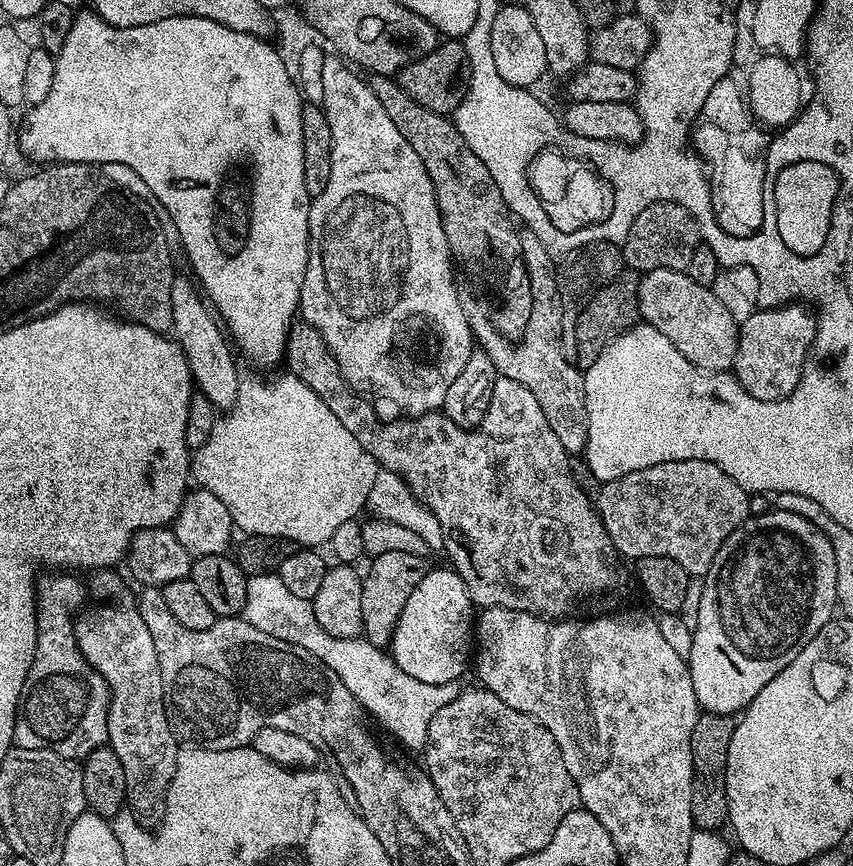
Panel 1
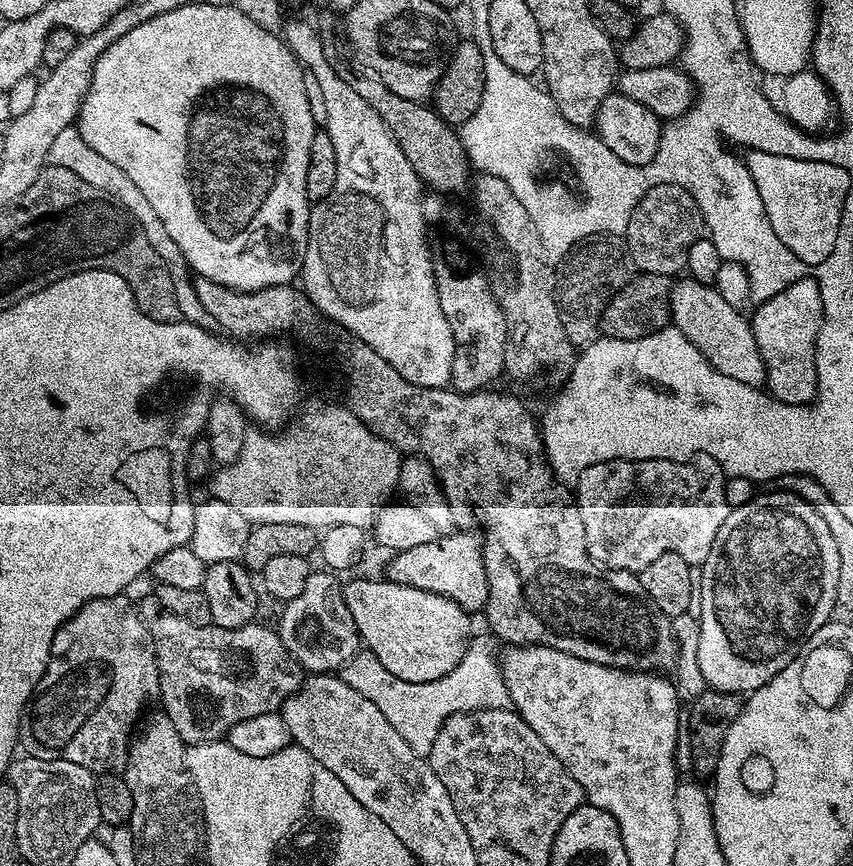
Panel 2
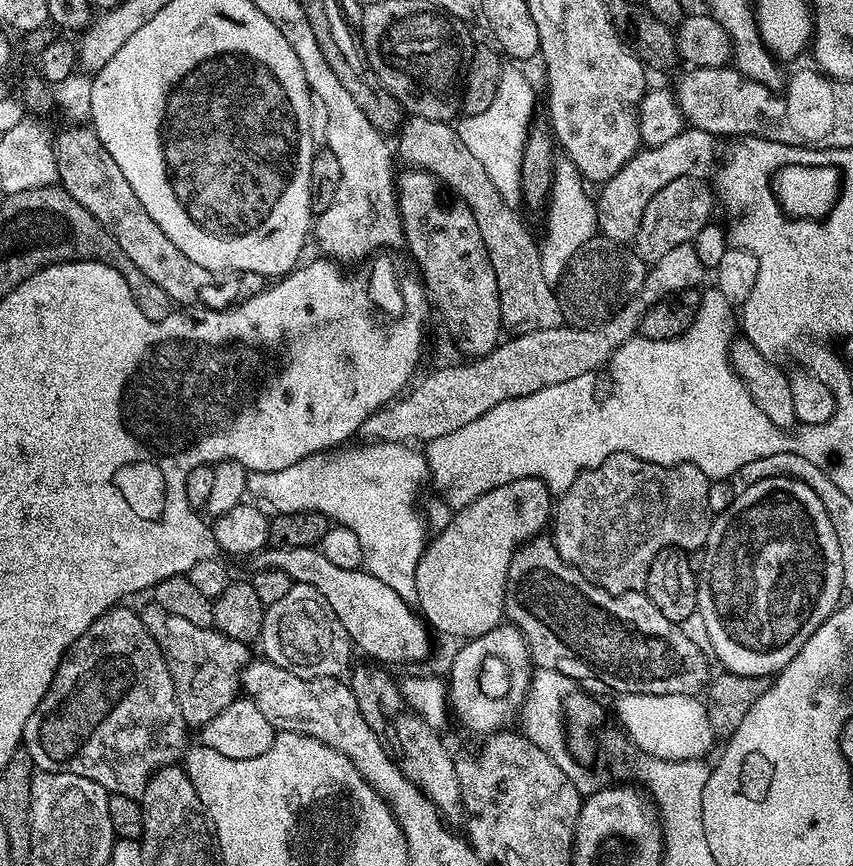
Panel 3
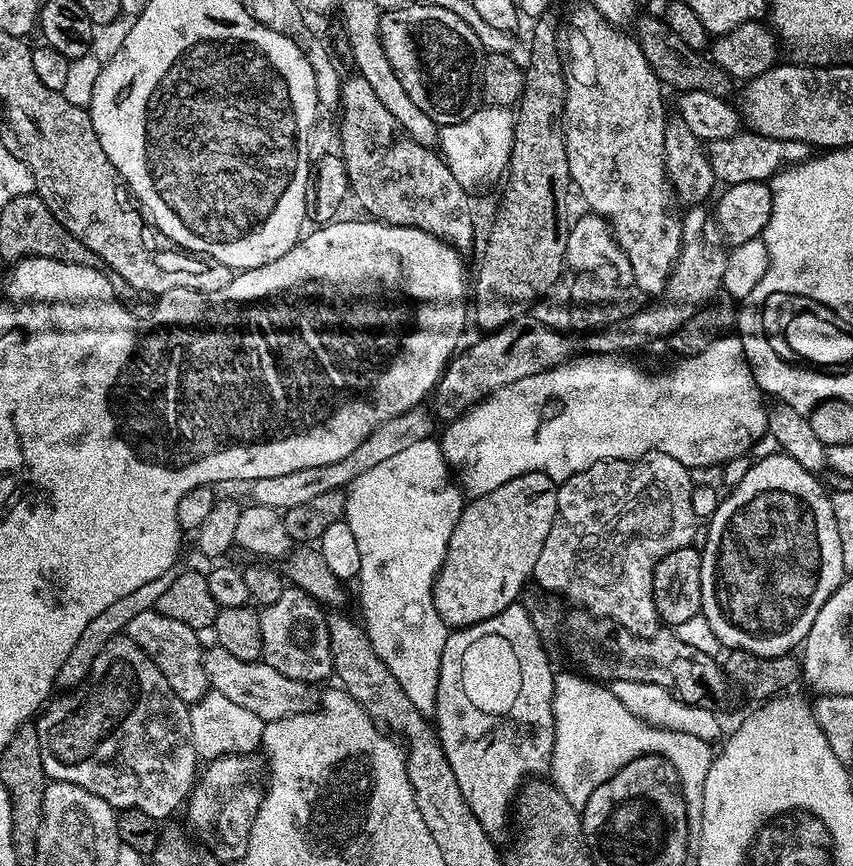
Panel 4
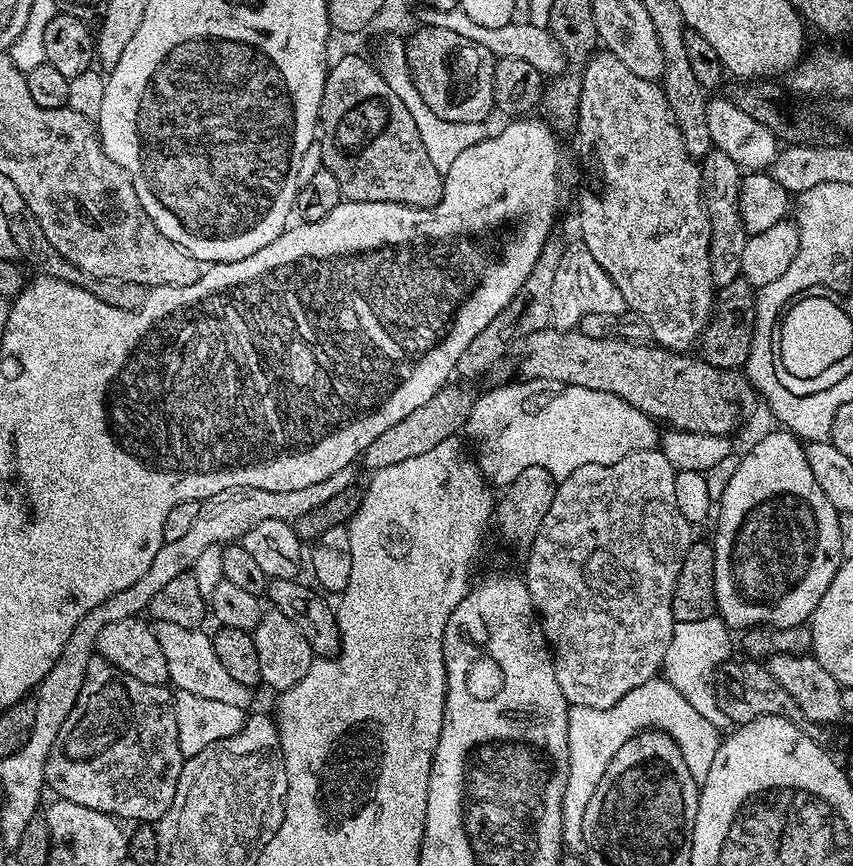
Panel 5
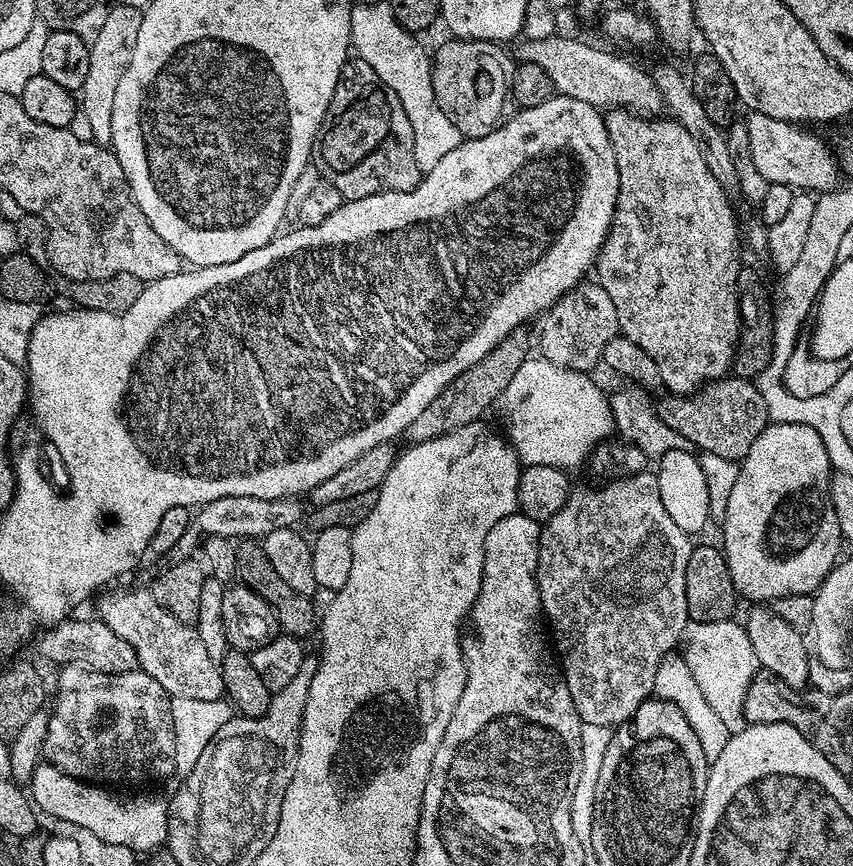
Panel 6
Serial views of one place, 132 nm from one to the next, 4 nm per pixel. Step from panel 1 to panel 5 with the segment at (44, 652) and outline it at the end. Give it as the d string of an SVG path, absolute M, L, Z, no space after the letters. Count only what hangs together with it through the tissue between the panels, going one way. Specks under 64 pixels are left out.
M96 654L86 670L86 682L82 682L78 702L74 710L70 710L70 718L62 722L58 738L54 738L44 779L59 799L78 802L78 806L90 806L90 810L105 812L107 816L121 821L158 822L166 810L170 810L170 802L174 802L174 790L178 790L178 778L184 769L185 759L178 746L173 693L163 684L138 682L138 678L120 671L109 660L103 660Z

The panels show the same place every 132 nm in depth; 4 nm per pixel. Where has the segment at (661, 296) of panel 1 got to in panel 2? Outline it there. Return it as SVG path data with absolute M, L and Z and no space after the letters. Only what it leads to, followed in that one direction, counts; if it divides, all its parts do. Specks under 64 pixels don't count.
M691 278L680 279L673 283L672 290L668 293L671 327L686 334L686 338L690 338L694 346L698 346L698 350L714 370L726 374L726 378L734 378L734 382L763 389L766 384L764 363L758 342L754 342L749 317L741 309L730 306L730 302L725 302L715 286Z

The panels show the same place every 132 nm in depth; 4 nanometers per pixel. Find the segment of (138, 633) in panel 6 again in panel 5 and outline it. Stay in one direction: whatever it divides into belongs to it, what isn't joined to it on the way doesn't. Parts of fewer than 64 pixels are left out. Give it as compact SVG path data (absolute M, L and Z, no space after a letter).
M159 622L155 625L158 646L162 646L162 654L166 658L168 678L173 689L190 694L198 694L202 698L214 698L214 702L226 702L229 706L242 709L249 707L248 703L254 695L253 689L242 686L230 678L230 673L218 662L218 654L214 654L212 636L204 630L174 626L174 622Z

